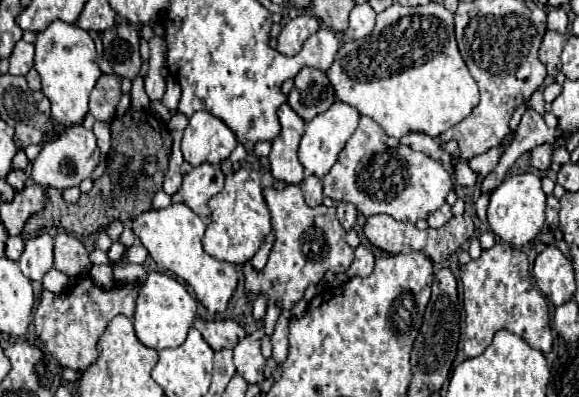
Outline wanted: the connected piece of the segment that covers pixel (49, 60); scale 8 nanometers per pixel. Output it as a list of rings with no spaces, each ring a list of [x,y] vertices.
[[[54,21],[46,31],[37,34],[34,56],[34,69],[42,77],[42,93],[48,97],[52,109],[50,109],[50,131],[44,135],[44,141],[40,145],[28,145],[24,149],[26,157],[34,161],[40,155],[40,149],[56,139],[56,133],[60,129],[68,129],[72,125],[78,125],[84,121],[88,113],[88,97],[100,79],[102,71],[98,65],[98,53],[94,49],[92,37],[80,29],[78,25],[68,25],[64,21]]]

